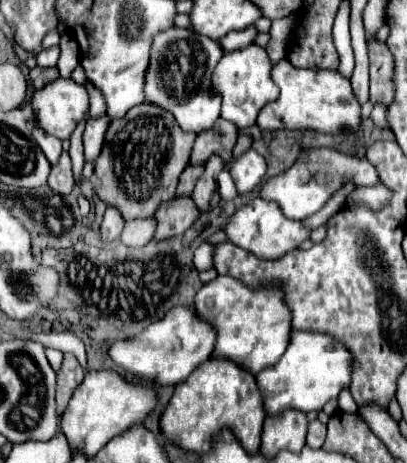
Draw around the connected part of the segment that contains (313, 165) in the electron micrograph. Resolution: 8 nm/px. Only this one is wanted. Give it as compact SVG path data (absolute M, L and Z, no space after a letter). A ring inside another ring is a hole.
M319 147L319 149L309 149L305 151L297 163L293 163L287 171L269 177L261 191L259 197L267 199L267 201L275 201L279 203L279 209L283 215L287 215L287 219L299 219L303 221L305 217L317 213L325 201L337 191L341 189L341 185L349 179L355 179L357 187L365 187L365 185L377 185L379 177L375 167L367 161L367 159L357 159L353 155L341 153L337 149L327 149L327 147Z

